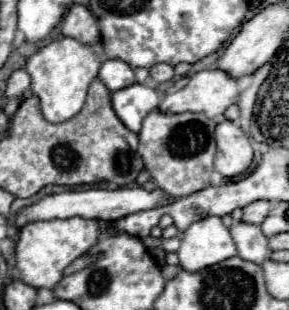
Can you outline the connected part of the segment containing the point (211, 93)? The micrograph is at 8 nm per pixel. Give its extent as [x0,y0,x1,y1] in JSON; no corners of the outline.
[159,70,239,118]

